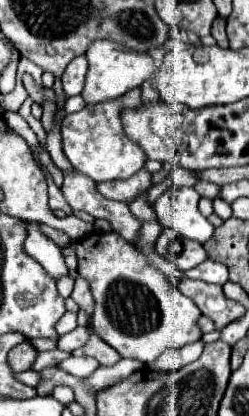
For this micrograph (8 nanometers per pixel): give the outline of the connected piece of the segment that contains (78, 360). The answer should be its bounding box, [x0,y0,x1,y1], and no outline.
[58,355,99,378]

